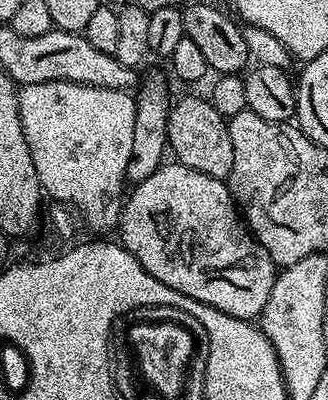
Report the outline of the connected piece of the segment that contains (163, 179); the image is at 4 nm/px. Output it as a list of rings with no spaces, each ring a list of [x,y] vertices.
[[[167,162],[149,174],[145,182],[130,190],[131,197],[122,201],[118,218],[118,243],[129,250],[129,254],[133,254],[133,258],[137,258],[157,282],[165,282],[165,286],[233,318],[254,321],[263,311],[265,302],[269,302],[269,290],[273,290],[277,266],[269,258],[265,246],[259,244],[241,219],[230,187],[209,174],[201,174],[178,162]]]

